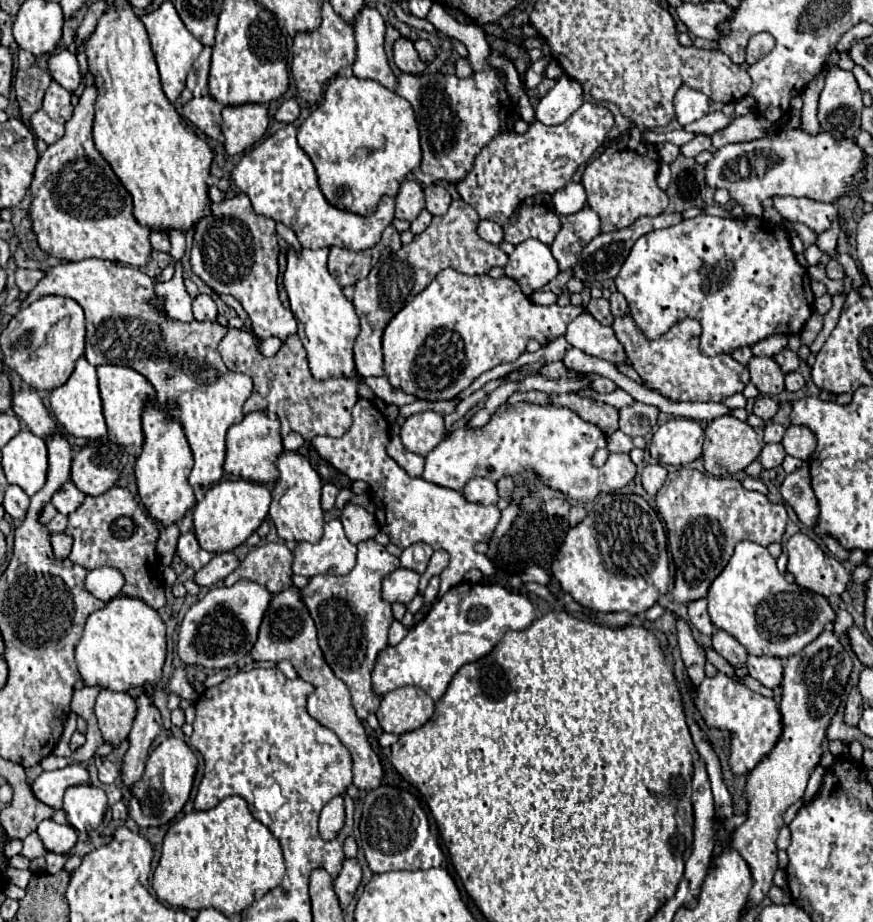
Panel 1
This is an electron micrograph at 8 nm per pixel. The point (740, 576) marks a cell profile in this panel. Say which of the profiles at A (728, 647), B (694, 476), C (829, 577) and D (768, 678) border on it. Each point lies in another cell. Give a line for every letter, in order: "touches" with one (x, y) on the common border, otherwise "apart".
A: touches (734, 638)
B: touches (730, 558)
C: touches (810, 590)
D: touches (767, 656)

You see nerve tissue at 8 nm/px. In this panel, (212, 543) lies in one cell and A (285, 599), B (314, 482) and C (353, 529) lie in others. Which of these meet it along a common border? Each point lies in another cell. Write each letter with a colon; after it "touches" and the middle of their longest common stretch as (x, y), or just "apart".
A: apart
B: touches (270, 504)
C: apart

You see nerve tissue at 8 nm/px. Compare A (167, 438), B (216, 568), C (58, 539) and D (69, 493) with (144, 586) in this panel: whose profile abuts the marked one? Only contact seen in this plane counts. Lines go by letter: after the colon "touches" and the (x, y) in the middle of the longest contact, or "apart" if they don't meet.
A: touches (147, 512)
B: apart
C: touches (72, 543)
D: touches (77, 507)

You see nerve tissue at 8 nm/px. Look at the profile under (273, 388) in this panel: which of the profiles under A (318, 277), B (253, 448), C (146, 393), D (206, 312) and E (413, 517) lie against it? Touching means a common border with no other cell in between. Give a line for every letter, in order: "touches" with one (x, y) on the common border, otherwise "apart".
A: touches (308, 362)
B: touches (272, 412)
C: apart
D: apart
E: touches (345, 431)

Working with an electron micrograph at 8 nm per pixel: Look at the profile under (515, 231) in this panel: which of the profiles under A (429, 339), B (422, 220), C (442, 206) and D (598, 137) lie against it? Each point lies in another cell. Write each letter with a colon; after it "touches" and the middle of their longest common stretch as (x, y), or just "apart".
A: apart
B: apart
C: apart
D: touches (510, 216)

